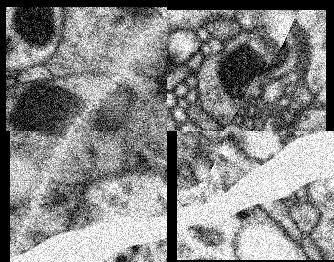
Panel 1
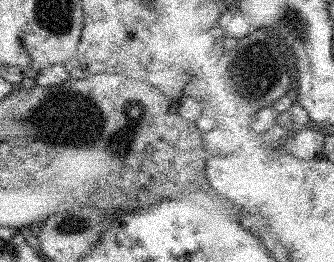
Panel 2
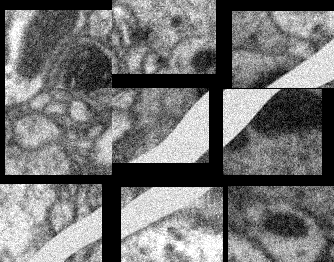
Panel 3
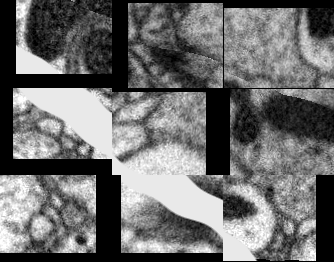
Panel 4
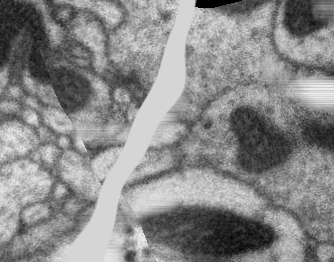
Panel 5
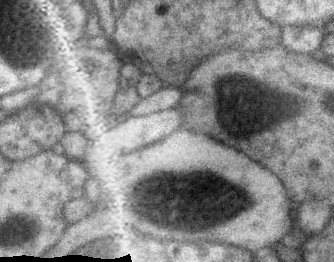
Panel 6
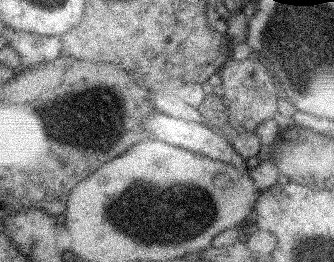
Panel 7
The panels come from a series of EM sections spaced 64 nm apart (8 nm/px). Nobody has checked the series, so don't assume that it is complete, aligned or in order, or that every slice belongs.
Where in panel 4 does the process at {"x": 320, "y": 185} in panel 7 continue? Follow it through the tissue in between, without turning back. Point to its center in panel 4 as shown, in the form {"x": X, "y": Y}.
{"x": 27, "y": 147}

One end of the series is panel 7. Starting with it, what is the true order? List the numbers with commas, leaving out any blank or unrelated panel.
7, 6, 5, 4, 3, 2, 1

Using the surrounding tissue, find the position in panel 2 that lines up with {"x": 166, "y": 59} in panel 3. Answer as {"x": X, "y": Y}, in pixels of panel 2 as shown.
{"x": 172, "y": 104}

